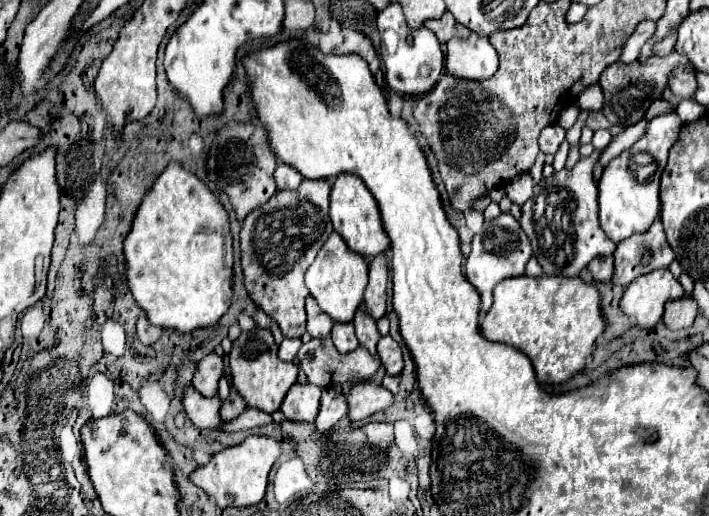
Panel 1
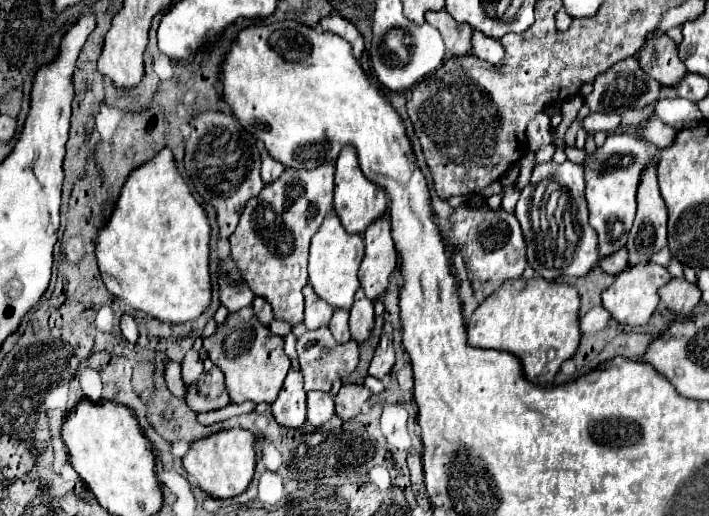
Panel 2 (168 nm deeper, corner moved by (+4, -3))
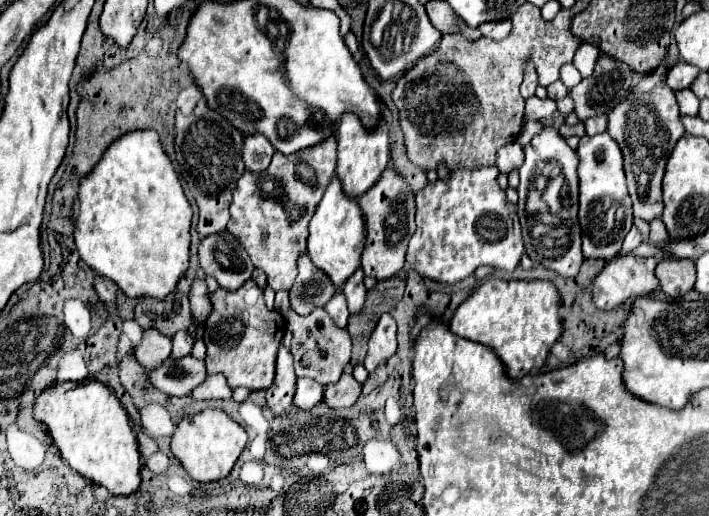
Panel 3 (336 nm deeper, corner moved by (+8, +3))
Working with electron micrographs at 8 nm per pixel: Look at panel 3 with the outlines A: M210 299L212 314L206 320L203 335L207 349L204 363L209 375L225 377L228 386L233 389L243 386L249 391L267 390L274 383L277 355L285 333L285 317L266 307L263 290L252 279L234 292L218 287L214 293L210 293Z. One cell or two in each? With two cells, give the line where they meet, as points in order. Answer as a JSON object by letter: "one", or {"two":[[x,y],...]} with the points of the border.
{"A":"one"}

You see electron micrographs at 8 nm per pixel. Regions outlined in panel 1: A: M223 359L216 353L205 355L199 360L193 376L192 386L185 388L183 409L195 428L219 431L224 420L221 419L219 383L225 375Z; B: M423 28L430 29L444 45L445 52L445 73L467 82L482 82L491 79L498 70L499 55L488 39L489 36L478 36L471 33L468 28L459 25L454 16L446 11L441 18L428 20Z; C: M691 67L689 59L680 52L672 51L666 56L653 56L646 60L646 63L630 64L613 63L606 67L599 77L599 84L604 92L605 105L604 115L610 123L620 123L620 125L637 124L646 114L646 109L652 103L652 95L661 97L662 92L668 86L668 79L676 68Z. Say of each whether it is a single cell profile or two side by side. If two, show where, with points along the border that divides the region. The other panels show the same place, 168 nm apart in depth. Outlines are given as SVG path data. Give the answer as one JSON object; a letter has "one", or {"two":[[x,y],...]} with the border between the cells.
{"A":{"two":[[192,386],[204,396],[217,396]]},"B":{"two":[[471,33],[466,38],[452,37],[444,45]]},"C":"one"}

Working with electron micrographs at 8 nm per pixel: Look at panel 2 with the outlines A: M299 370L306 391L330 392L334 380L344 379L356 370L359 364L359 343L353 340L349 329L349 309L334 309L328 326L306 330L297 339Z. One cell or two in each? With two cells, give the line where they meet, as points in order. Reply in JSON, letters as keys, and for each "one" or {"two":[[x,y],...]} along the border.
{"A":{"two":[[328,326],[327,328],[337,341],[343,343],[352,339]]}}

